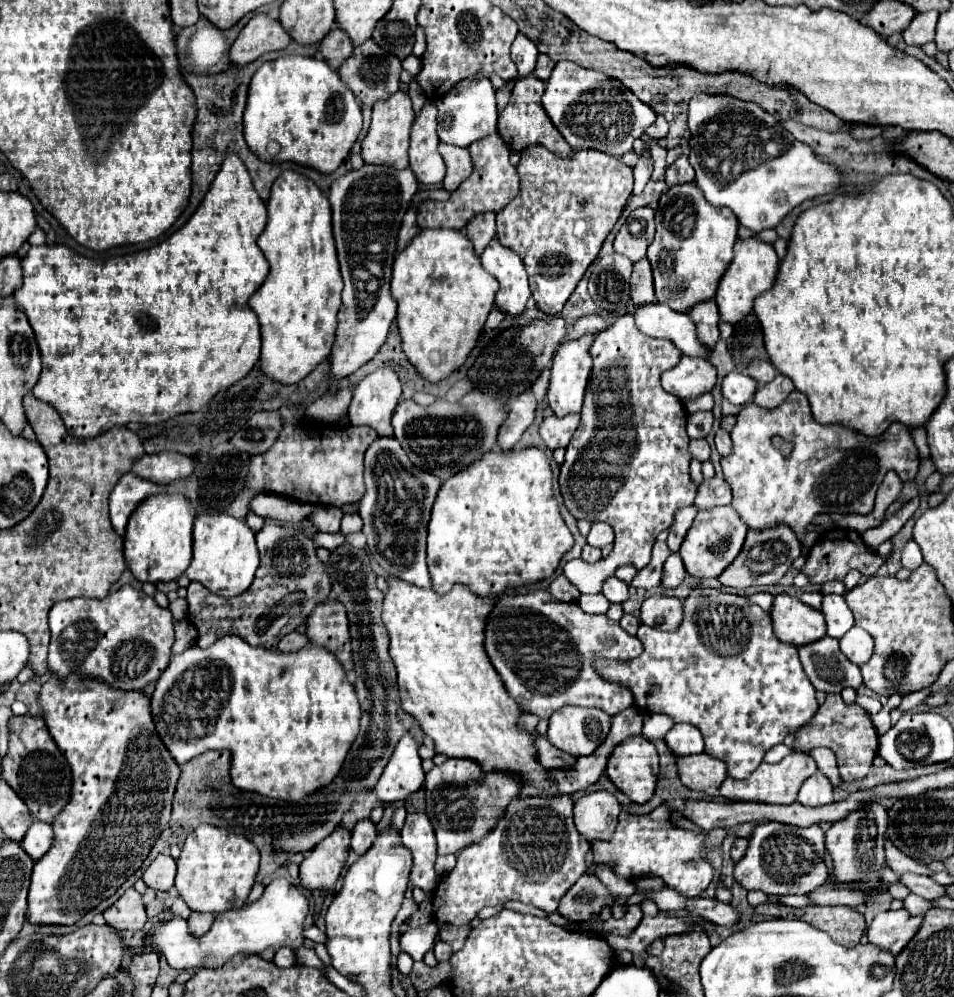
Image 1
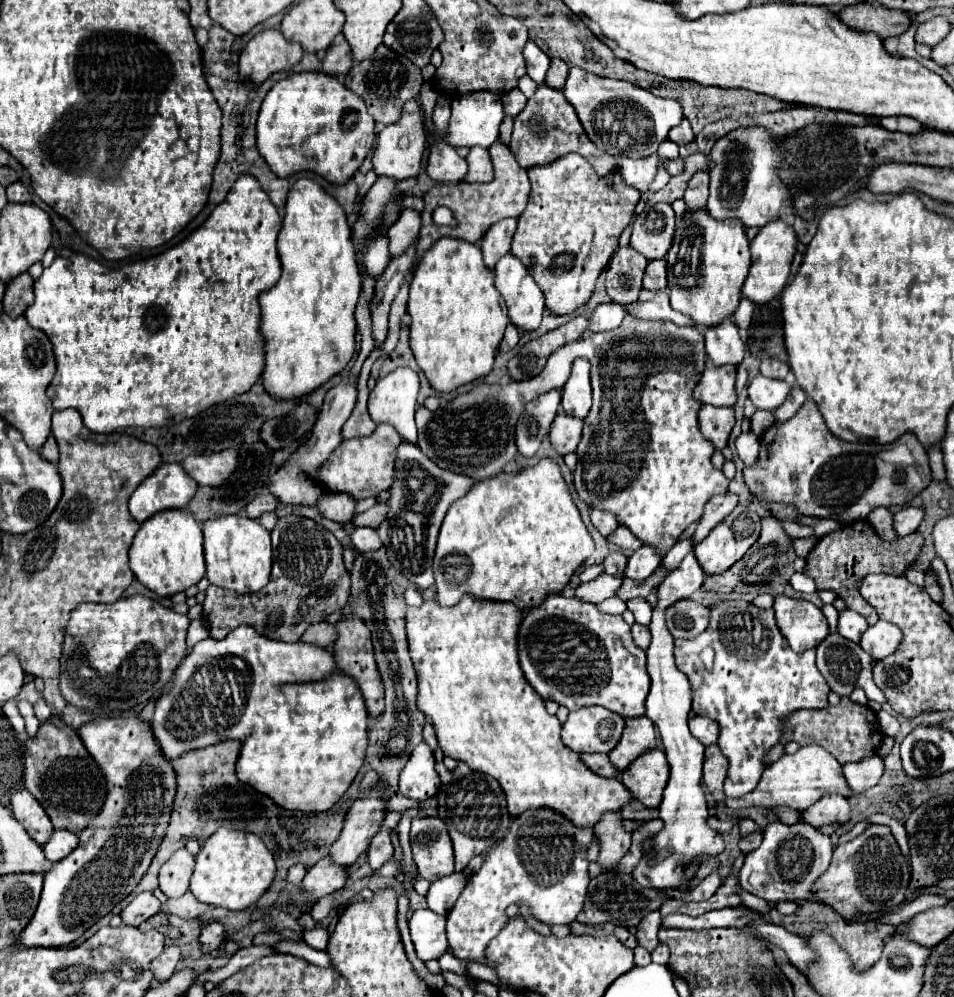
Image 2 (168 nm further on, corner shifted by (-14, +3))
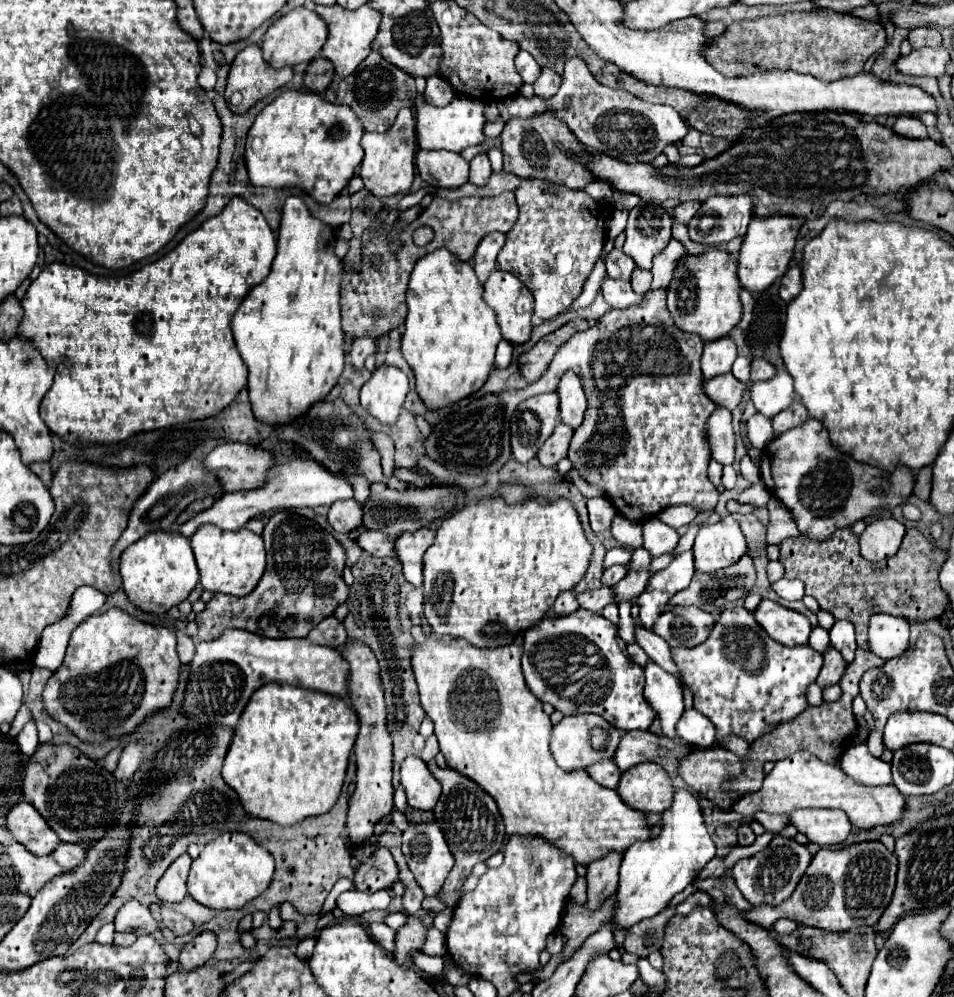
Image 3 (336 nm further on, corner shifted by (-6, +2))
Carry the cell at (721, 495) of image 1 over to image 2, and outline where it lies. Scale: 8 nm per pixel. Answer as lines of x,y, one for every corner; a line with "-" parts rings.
726,492
726,494
720,494
720,496
712,498
708,502
698,526
696,526
696,532
692,534
692,544
696,546
698,542
702,542
706,538
706,534
736,508
736,504
738,504
738,496
736,494
728,494

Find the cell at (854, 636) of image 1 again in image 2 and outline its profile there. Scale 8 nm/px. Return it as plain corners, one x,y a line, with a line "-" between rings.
878,620
874,626
870,626
860,640
860,646
874,658
874,660
882,660
886,656
890,656
900,644
902,644
904,636
900,632
898,626
894,626
888,620

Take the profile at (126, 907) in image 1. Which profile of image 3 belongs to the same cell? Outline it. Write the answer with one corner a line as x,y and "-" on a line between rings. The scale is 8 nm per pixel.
134,899
124,903
124,907
120,907
114,923
116,923
116,931
134,931
138,935
156,933
162,929
162,923
152,917
150,909

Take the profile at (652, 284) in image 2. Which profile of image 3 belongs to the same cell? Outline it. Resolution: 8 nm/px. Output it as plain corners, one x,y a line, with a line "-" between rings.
636,267
636,269
632,271
630,283
632,283
632,289
634,289
634,291
646,293
646,291
650,289
650,283
652,283
652,271
644,271
644,269

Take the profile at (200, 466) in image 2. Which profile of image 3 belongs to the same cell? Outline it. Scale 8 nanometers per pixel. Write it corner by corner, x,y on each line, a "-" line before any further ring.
244,443
218,445
204,459
204,467
218,477
224,491
254,489
262,485
272,465
272,455
268,451

